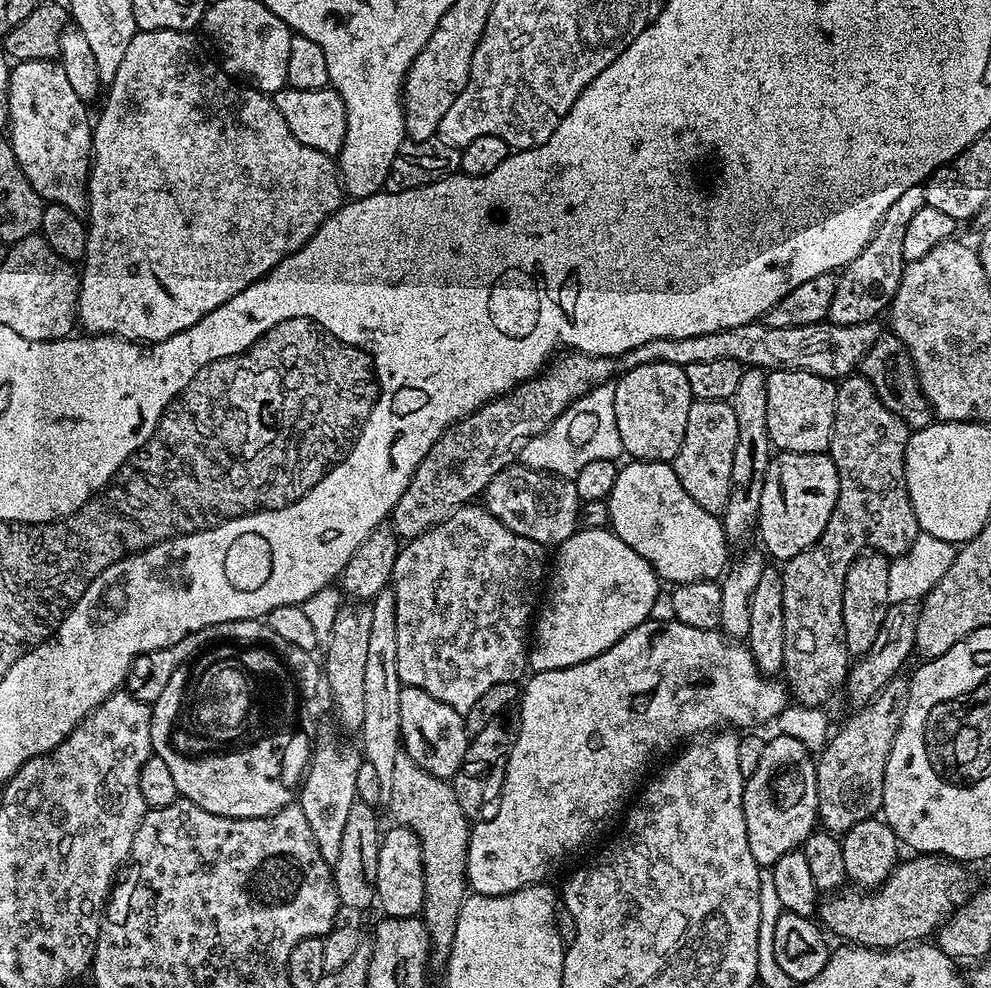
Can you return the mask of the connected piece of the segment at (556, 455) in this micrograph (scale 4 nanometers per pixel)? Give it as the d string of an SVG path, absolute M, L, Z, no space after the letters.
M609 382L591 388L585 396L579 396L546 431L530 438L526 446L522 446L519 463L535 472L575 478L578 470L590 462L616 460L624 452L624 447L622 438L618 438L618 421L614 418L615 389L615 383Z

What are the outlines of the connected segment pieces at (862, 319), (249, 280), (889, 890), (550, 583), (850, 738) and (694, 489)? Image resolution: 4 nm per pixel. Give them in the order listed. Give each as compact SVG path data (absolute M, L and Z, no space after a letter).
M910 186L905 190L898 202L886 210L882 222L876 232L866 242L862 254L854 258L836 276L836 293L834 302L830 302L828 320L838 326L854 326L865 324L879 317L879 312L887 313L892 306L892 299L902 282L905 260L902 258L902 237L906 235L906 222L914 218L914 214L924 203L924 186Z
M178 30L137 31L135 38L130 42L130 46L126 46L126 54L122 57L120 65L118 65L118 74L114 74L114 78L107 85L106 96L108 92L108 101L104 104L104 113L100 117L98 115L95 117L92 130L92 167L86 189L88 194L88 215L86 217L88 241L86 242L86 254L82 261L84 272L82 268L82 271L79 273L80 297L76 303L78 324L85 333L99 334L101 336L121 336L124 340L134 340L145 346L162 342L166 338L170 338L174 334L178 334L182 330L194 326L194 322L210 316L213 310L218 306L222 306L222 302L234 298L234 294L246 290L246 286L250 286L254 282L261 280L267 272L274 270L274 266L278 266L278 262L282 262L288 257L289 252L297 252L322 226L324 219L327 216L332 216L338 211L341 204L345 203L346 193L340 183L337 161L333 157L327 156L322 150L314 150L314 146L302 146L302 142L298 142L298 138L294 138L294 134L290 134L290 126L286 126L285 120L282 119L282 114L278 114L278 106L276 105L275 99L269 93L259 92L257 88L253 88L229 76L215 59L212 61L204 53L203 46L194 37L195 35L192 32L179 32Z
M916 854L913 860L897 863L895 870L884 880L879 888L871 890L837 890L825 895L818 904L818 920L829 933L841 936L841 941L858 944L861 948L883 948L891 950L917 942L924 942L939 929L940 925L964 903L963 863L935 854Z
M581 527L566 542L562 542L555 549L556 561L551 561L550 575L546 580L548 593L543 593L542 603L538 608L538 615L534 620L534 635L528 649L528 668L532 672L546 670L562 670L575 664L586 662L614 646L618 638L630 634L653 615L652 607L660 596L662 581L655 570L622 538L605 528Z
M897 674L874 699L859 707L856 714L841 728L840 732L831 733L828 744L815 757L816 762L816 793L818 806L816 814L823 831L843 834L850 826L858 826L858 822L873 819L884 806L884 771L890 758L890 750L894 738L900 733L900 723L904 707L908 701L907 679Z
M693 399L686 418L686 434L682 450L671 461L673 470L682 482L682 490L707 512L723 513L730 498L730 470L734 467L734 446L738 446L738 418L727 400Z

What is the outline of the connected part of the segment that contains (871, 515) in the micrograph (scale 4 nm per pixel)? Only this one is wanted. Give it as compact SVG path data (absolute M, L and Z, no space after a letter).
M859 374L845 376L843 380L836 384L836 409L834 410L834 430L832 431L830 455L834 462L834 466L838 470L838 482L840 483L838 502L830 514L830 522L826 522L826 530L822 530L822 534L819 538L806 550L802 550L802 554L794 554L794 558L787 560L782 568L784 573L784 577L782 578L782 610L784 611L784 617L786 618L786 658L784 659L782 676L786 681L786 687L790 693L791 699L795 701L795 703L805 704L810 708L819 708L827 705L827 700L830 699L839 688L841 691L841 689L845 687L850 667L850 657L848 655L848 647L844 641L844 627L842 626L842 594L844 593L844 583L846 582L846 570L850 570L852 563L854 563L865 550L878 552L881 556L889 558L900 556L906 550L910 550L914 538L921 533L920 523L914 514L914 506L910 502L910 494L908 493L908 487L906 486L904 455L906 454L909 435L910 430L902 422L902 418L890 414L890 410L886 410L886 406L882 406L878 394L874 394L870 382L866 382L864 376Z

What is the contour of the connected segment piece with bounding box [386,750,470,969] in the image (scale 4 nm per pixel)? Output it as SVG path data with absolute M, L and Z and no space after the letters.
M401 750L394 758L394 778L386 808L392 811L397 825L408 828L422 846L424 871L424 910L422 919L432 939L430 964L433 969L443 969L454 946L454 930L458 930L458 914L470 895L466 874L470 816L458 806L452 784L434 778L418 766Z

